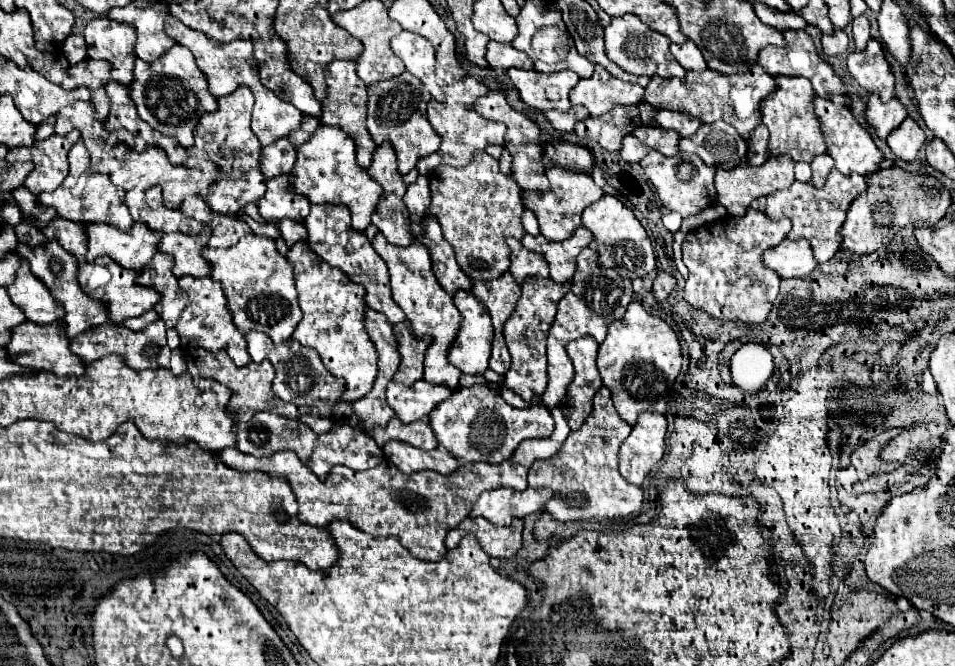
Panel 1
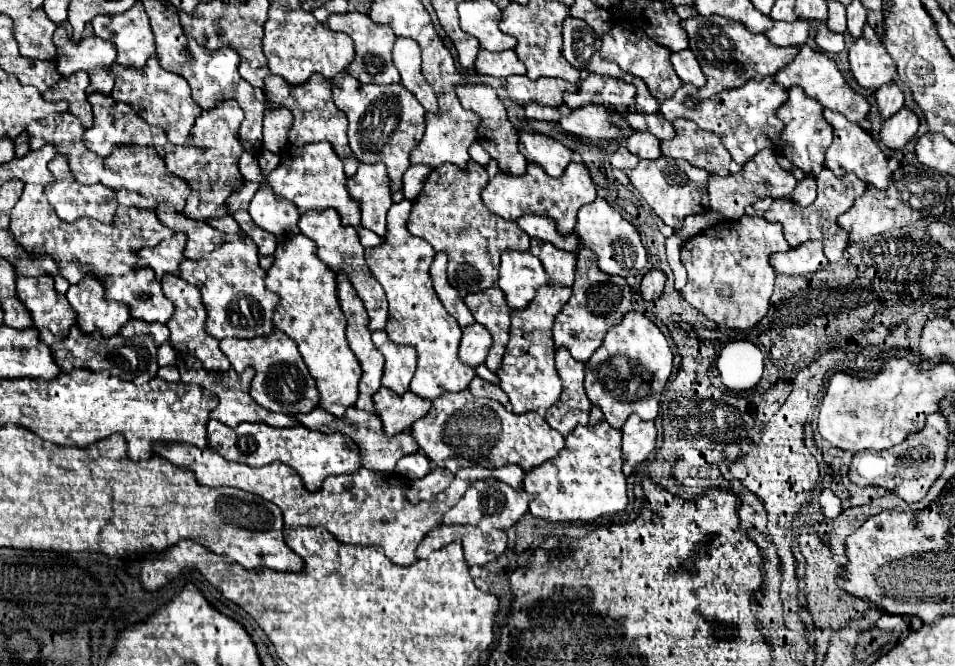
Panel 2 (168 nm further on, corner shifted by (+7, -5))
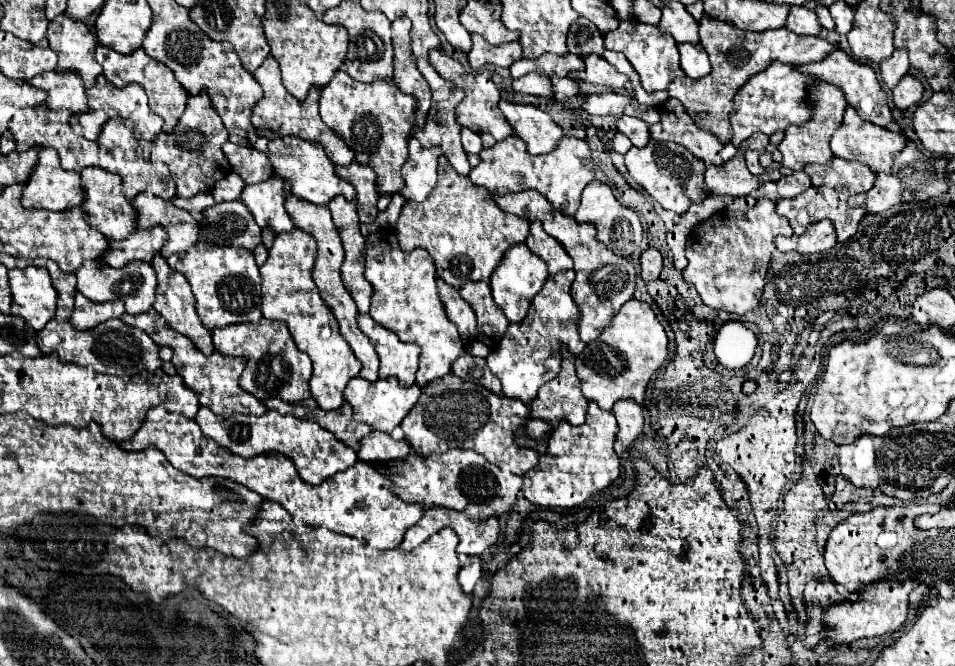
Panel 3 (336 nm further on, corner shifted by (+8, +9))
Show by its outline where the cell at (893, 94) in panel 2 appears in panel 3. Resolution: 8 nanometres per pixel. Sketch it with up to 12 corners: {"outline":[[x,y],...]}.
{"outline":[[895,50],[879,64],[887,88],[895,88],[909,72],[905,50]]}

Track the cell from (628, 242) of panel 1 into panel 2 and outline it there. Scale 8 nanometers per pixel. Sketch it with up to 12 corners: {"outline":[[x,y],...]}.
{"outline":[[604,198],[578,212],[574,232],[606,274],[644,272],[638,230]]}

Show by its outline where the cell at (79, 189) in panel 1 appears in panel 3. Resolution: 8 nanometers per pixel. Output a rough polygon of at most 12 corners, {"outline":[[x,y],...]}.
{"outline":[[41,148],[25,208],[55,212],[83,204],[79,174]]}

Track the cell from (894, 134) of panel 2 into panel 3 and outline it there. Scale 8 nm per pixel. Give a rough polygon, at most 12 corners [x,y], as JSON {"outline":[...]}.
{"outline":[[905,76],[893,90],[897,110],[917,106],[923,84]]}

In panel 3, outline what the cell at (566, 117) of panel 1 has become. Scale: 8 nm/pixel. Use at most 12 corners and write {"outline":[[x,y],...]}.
{"outline":[[527,74],[513,80],[513,90],[553,96],[551,78]]}

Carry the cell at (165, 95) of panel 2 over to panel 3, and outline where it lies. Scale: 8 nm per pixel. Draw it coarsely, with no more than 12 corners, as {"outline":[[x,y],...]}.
{"outline":[[143,48],[95,54],[105,78],[123,88],[137,82],[171,132],[187,106],[175,74]]}

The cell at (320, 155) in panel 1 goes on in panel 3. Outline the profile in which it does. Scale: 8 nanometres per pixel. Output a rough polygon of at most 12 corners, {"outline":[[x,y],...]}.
{"outline":[[275,138],[267,152],[275,176],[313,204],[355,188],[335,174],[321,144]]}

